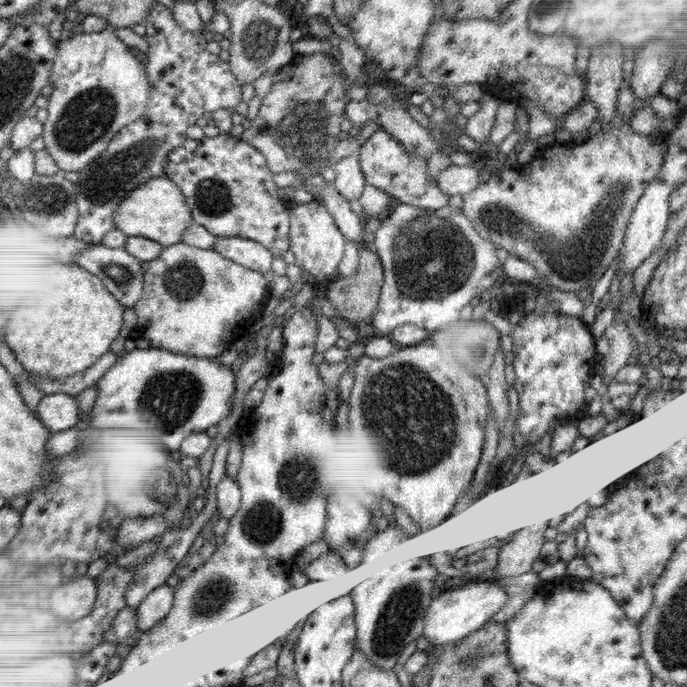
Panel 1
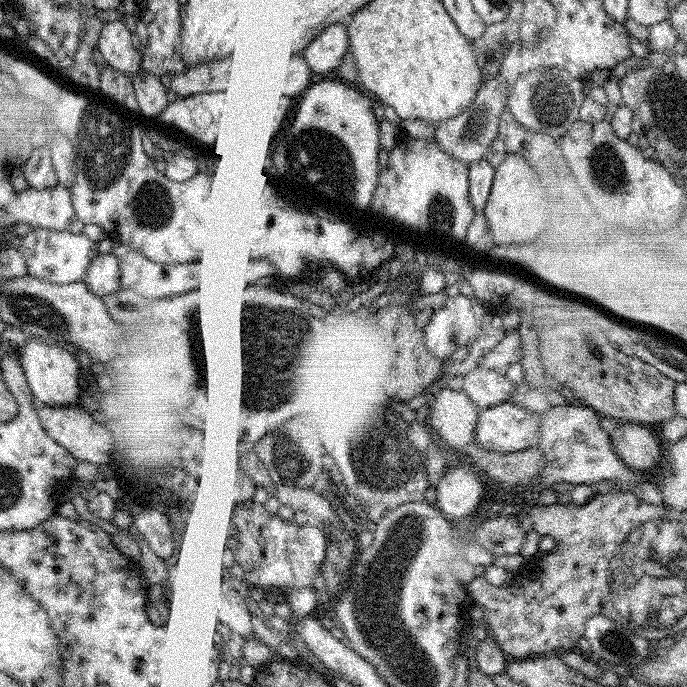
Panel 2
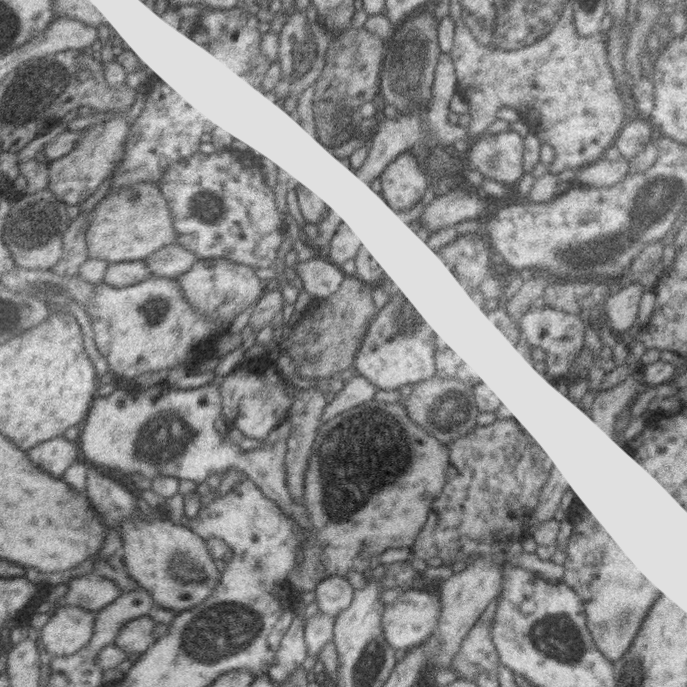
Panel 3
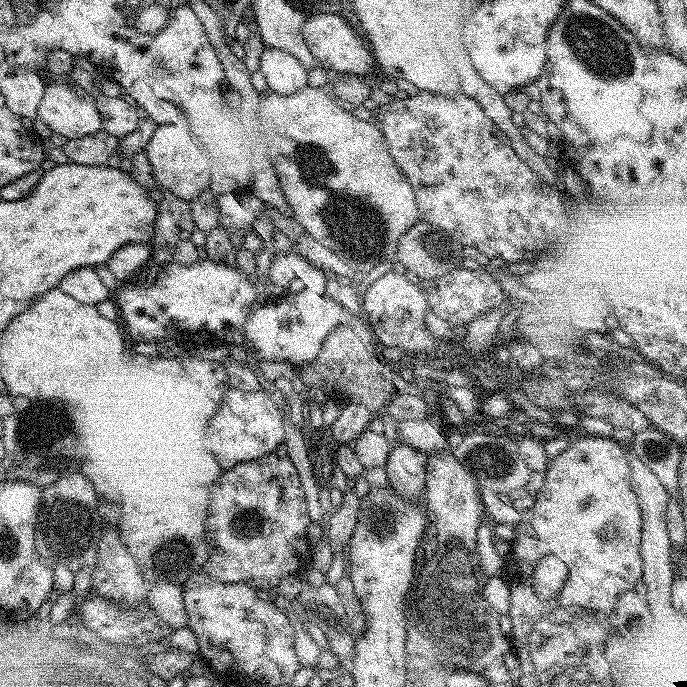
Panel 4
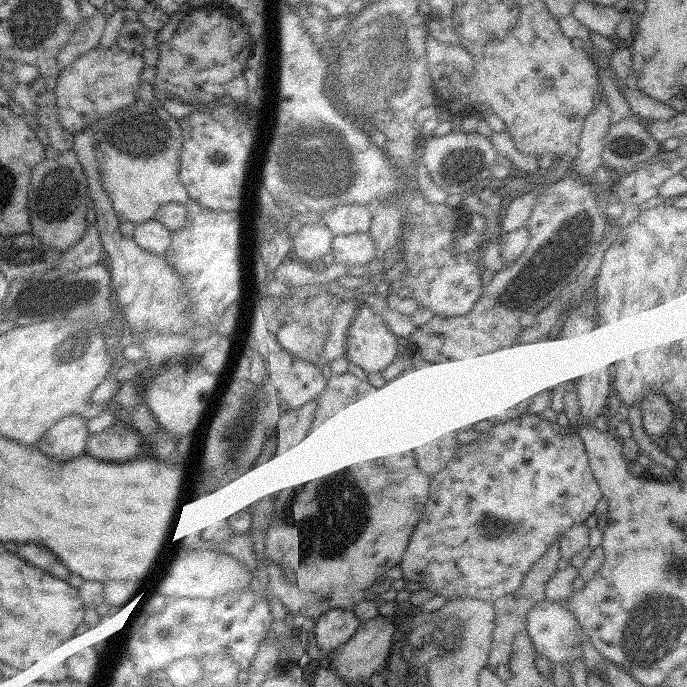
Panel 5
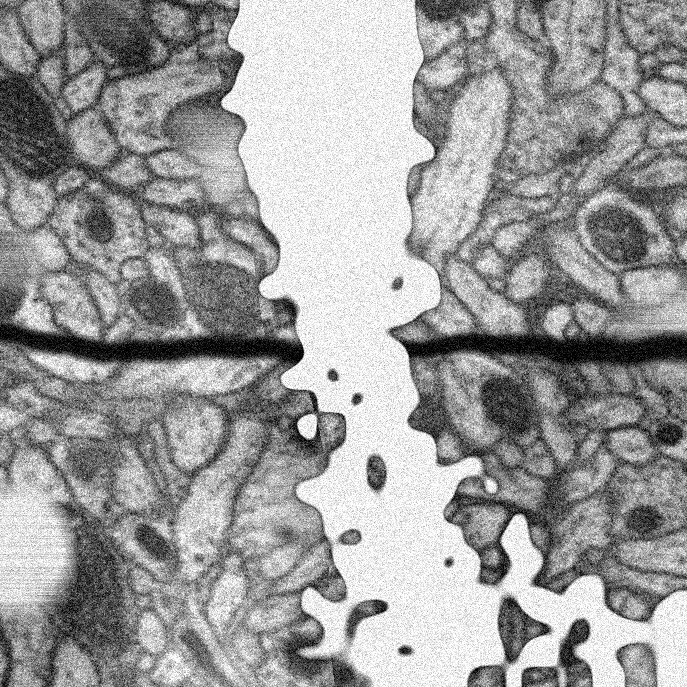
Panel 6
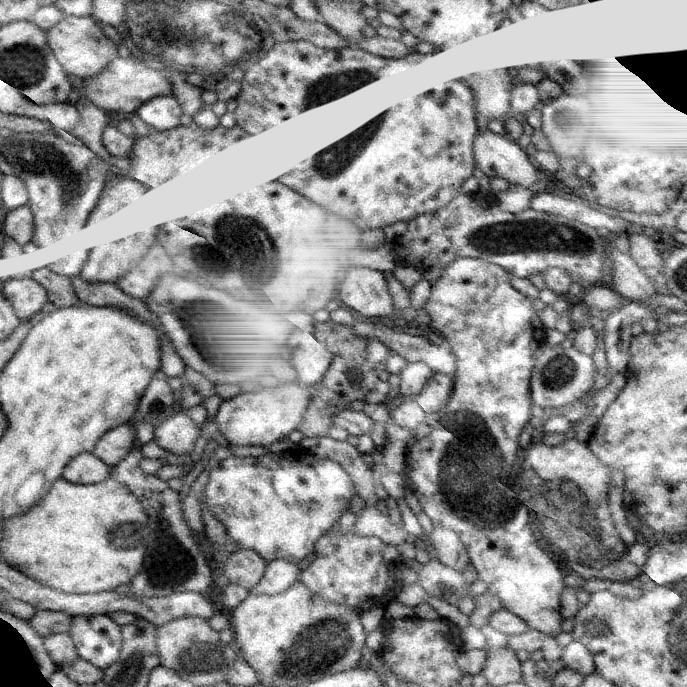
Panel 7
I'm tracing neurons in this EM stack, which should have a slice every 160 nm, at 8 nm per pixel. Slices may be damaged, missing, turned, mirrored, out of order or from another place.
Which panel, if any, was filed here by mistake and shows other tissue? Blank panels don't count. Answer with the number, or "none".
6

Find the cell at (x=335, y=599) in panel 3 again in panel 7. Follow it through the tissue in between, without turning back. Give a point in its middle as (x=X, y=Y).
(x=163, y=112)

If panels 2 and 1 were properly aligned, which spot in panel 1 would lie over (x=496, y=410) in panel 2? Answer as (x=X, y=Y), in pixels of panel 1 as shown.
(x=366, y=182)

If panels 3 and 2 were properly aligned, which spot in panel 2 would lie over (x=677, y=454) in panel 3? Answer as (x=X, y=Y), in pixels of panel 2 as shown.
(x=107, y=609)

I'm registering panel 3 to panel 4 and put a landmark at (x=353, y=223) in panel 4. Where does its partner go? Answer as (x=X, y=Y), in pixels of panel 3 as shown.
(x=356, y=454)

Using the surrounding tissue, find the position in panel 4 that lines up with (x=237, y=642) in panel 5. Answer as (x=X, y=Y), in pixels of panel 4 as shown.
(x=190, y=35)

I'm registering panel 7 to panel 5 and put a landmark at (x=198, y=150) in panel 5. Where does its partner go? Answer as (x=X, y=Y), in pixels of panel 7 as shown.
(x=348, y=591)

